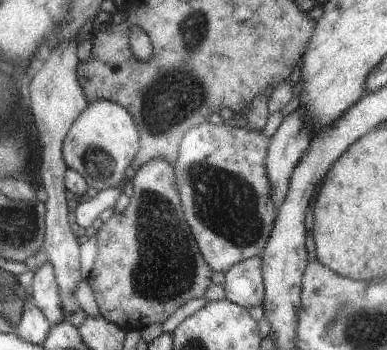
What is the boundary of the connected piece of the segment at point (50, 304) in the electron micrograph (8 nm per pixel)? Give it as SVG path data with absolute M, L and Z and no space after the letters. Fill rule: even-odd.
M49 262L39 265L31 279L31 301L40 309L52 328L56 323L65 320L53 266Z

